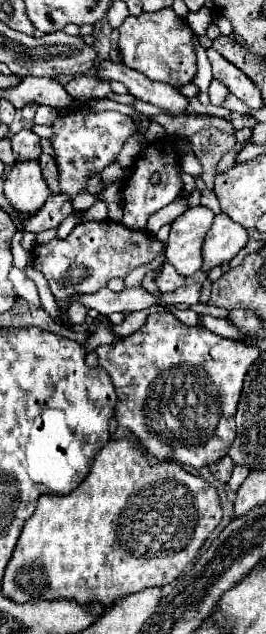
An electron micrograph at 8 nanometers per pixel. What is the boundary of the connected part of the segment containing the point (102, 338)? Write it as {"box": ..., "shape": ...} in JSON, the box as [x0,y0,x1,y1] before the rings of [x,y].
{"box":[84,324,121,353],"shape":[[[98,324],[94,334],[92,334],[88,341],[84,344],[87,353],[95,350],[99,345],[115,343],[121,339],[120,336],[115,335],[108,325]]]}

